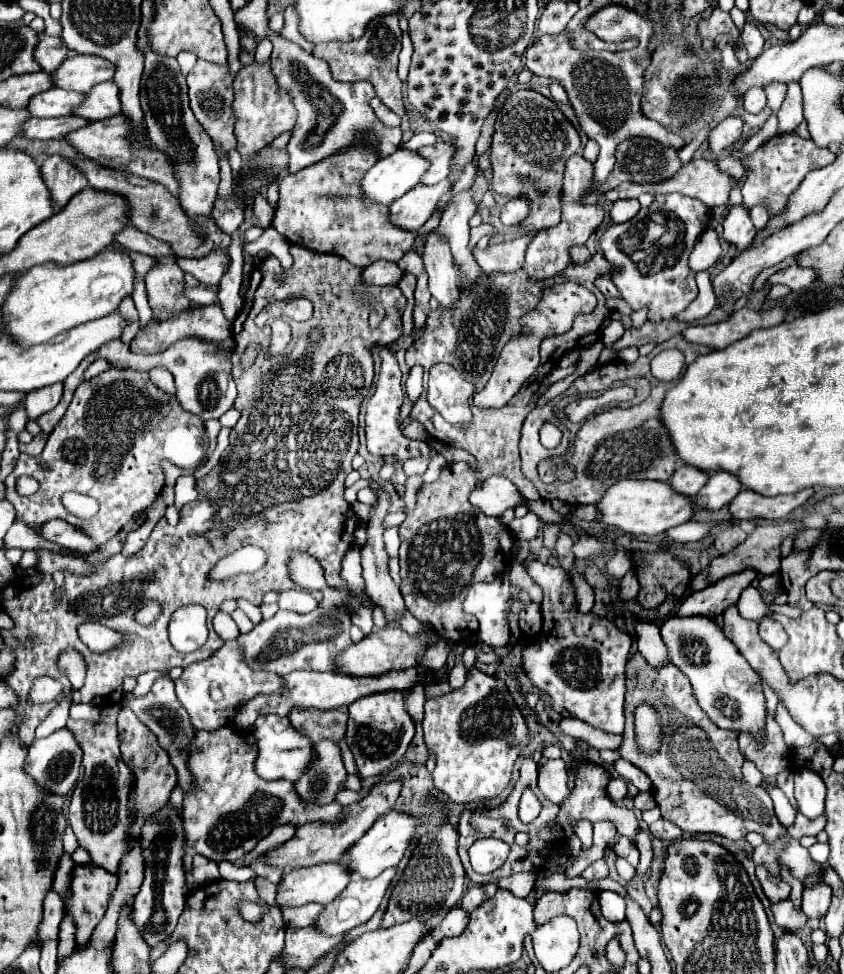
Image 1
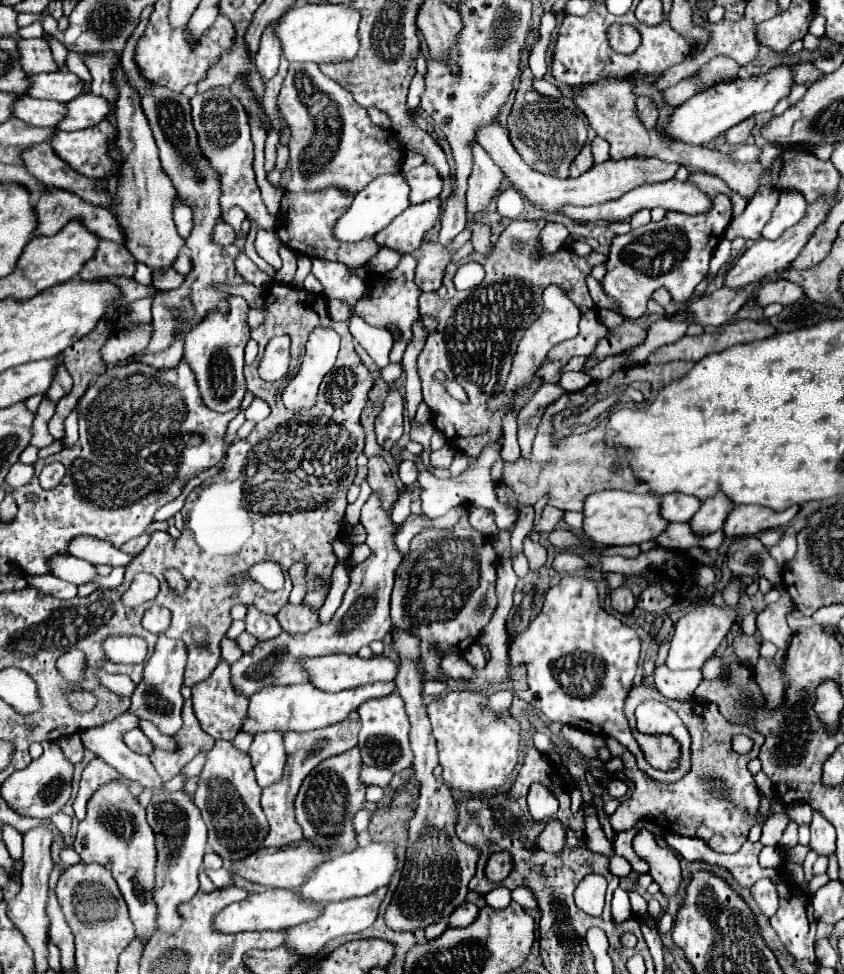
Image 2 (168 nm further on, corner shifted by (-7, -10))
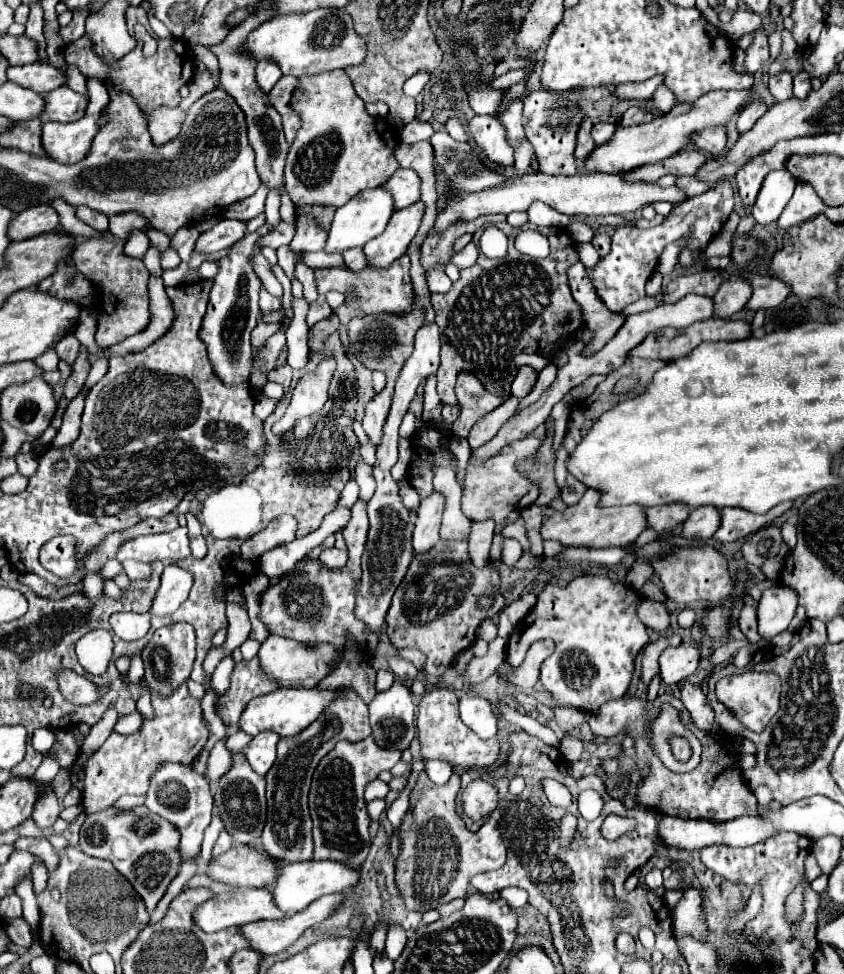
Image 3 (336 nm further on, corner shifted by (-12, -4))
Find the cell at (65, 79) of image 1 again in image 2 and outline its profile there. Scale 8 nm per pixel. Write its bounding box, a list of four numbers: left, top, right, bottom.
[26,71,82,103]

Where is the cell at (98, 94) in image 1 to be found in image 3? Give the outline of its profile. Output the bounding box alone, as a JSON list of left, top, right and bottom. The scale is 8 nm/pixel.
[43,87,89,123]

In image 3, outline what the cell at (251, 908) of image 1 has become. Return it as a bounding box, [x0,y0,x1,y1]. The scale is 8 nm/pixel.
[195,889,283,931]

